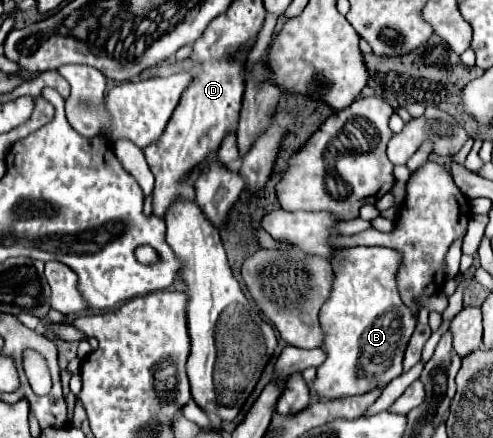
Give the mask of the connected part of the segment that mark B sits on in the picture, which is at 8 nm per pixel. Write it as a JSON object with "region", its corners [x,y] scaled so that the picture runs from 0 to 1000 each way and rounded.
{"region":[[[708,564],[708,596],[680,619],[675,669],[667,687],[651,701],[651,747],[659,751],[659,801],[663,820],[643,842],[635,888],[647,906],[684,911],[724,897],[744,897],[748,888],[785,879],[813,856],[817,806],[830,769],[838,765],[846,728],[817,696],[805,660],[805,623],[813,614],[817,582],[785,564]]]}

